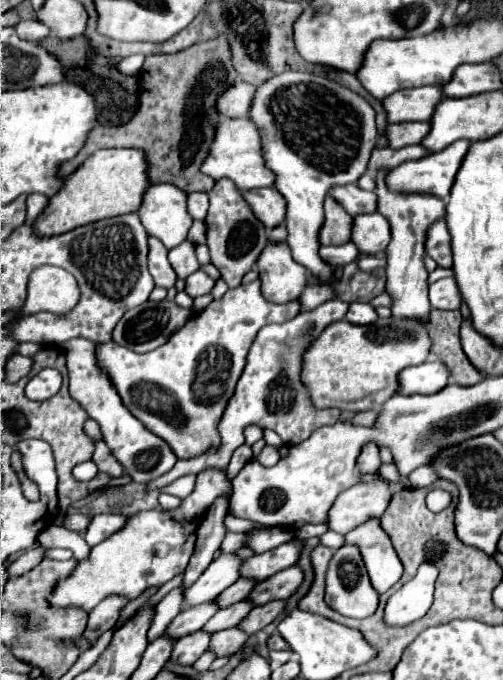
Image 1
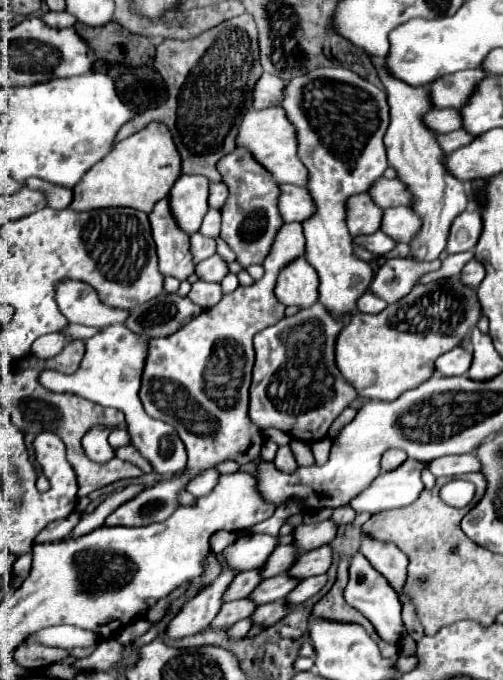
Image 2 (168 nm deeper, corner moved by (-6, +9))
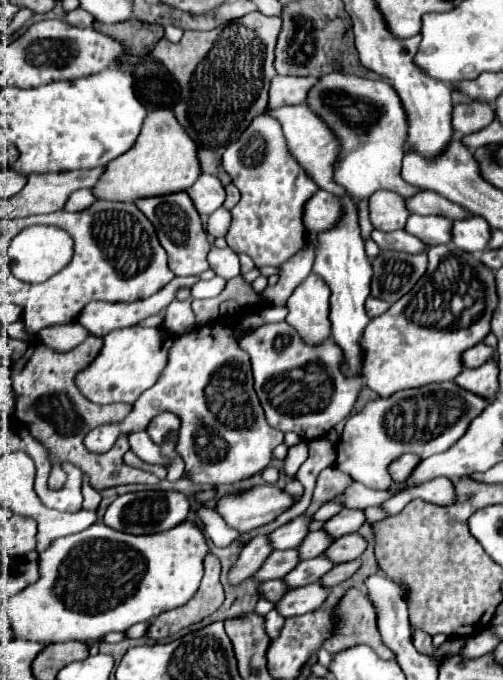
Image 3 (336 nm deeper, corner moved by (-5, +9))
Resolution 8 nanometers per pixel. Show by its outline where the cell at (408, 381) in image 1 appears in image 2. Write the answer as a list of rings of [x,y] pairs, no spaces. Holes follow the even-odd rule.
[[[461,346],[445,352],[443,356],[437,358],[435,366],[437,366],[437,374],[441,376],[463,376],[467,374],[469,366],[471,366],[473,354]]]

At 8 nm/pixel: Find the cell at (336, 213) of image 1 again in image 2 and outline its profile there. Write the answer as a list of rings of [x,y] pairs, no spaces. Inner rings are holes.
[[[367,192],[355,194],[347,202],[347,226],[353,236],[375,234],[381,226],[383,208],[375,206]]]

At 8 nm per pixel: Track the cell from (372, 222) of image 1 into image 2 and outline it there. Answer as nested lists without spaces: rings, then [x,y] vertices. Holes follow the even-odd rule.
[[[407,206],[387,208],[381,222],[381,230],[395,242],[411,242],[411,238],[419,234],[419,226],[421,218],[415,214],[415,210]]]

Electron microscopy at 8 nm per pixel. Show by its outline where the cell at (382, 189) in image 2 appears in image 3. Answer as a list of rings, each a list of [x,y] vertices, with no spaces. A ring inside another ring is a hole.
[[[420,190],[418,194],[404,198],[404,202],[406,202],[406,208],[414,214],[438,214],[438,216],[446,216],[450,220],[466,216],[466,212],[460,210],[456,204],[450,204],[446,198],[430,192],[430,190]]]

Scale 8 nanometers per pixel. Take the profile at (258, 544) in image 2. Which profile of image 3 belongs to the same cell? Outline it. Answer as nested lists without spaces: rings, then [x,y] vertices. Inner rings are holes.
[[[298,516],[294,520],[290,520],[288,524],[280,526],[278,530],[274,530],[268,538],[272,550],[296,548],[298,542],[302,542],[302,538],[308,534],[308,524],[310,524],[310,520],[306,520],[304,516]]]

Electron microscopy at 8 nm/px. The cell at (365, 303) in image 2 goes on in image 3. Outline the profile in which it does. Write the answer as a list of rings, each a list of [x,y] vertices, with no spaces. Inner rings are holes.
[[[368,296],[368,300],[366,300],[366,314],[370,318],[384,314],[388,308],[390,308],[390,304],[384,302],[384,300],[378,300],[378,298],[372,298],[372,296]]]

